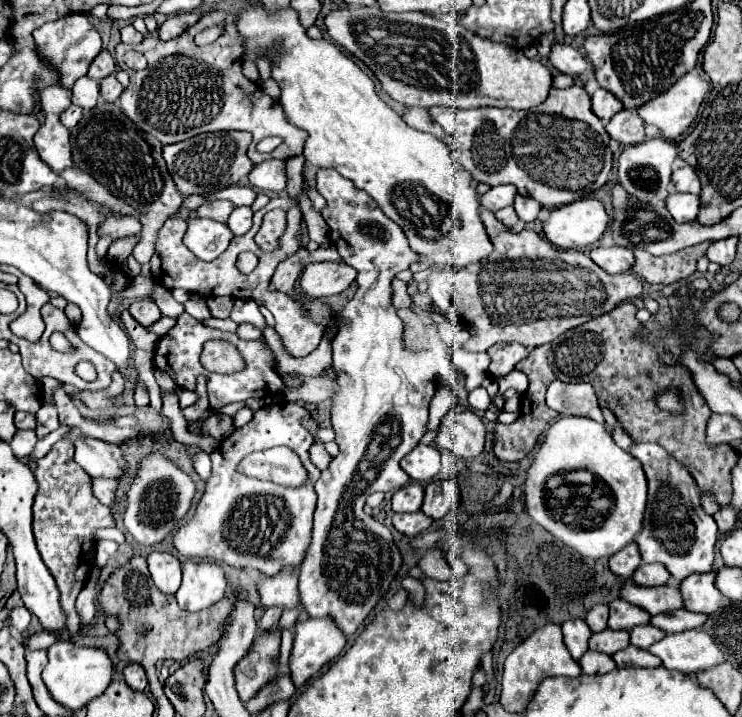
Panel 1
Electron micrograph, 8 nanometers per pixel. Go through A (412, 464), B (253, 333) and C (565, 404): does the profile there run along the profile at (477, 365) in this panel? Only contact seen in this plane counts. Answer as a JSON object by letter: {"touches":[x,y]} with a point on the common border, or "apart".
{"A":"apart","B":"apart","C":"apart"}

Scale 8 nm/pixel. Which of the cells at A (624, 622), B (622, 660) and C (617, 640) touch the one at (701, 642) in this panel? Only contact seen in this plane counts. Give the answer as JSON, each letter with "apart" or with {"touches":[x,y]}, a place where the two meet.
{"A":"apart","B":{"touches":[655,655]},"C":"apart"}

